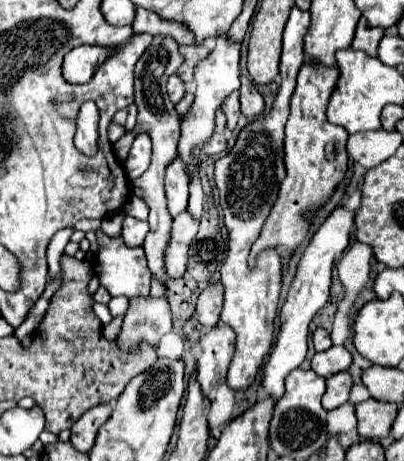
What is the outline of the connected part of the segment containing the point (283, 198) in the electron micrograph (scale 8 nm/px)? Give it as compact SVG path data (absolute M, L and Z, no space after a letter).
M317 61L303 63L297 75L297 87L291 95L291 115L285 125L285 167L287 177L281 183L279 199L275 201L259 239L251 247L249 265L255 265L255 257L267 247L283 247L281 263L287 263L287 257L297 249L297 245L305 239L307 221L303 213L307 209L323 205L337 183L343 179L347 171L347 151L345 143L349 133L327 121L327 103L333 93L333 87L339 77L339 67L325 67Z

